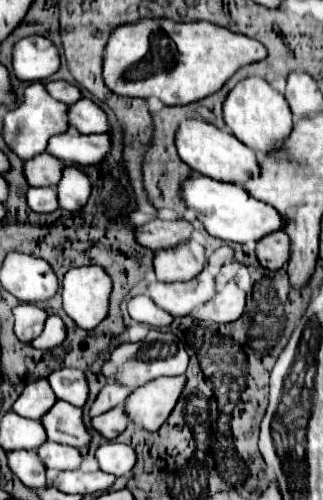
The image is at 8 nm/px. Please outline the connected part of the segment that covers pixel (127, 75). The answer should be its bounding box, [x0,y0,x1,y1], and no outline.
[103,18,267,106]

